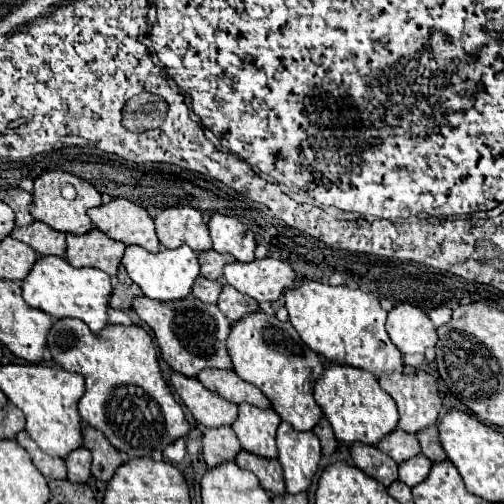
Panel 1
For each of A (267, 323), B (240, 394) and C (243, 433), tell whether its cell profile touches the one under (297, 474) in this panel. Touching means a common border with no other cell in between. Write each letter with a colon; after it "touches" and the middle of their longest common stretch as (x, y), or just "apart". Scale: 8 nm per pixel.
A: touches (294, 427)
B: apart
C: touches (276, 441)

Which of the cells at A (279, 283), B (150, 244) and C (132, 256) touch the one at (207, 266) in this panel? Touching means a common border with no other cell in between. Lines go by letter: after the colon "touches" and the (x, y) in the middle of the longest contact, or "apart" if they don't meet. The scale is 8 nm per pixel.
A: touches (224, 267)
B: apart
C: touches (199, 263)

